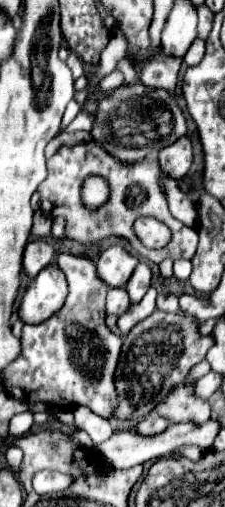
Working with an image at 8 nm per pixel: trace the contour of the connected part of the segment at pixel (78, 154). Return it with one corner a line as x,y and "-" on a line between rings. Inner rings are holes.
89,141
89,143
79,143
73,147
61,147
59,153
47,161
47,171
49,171
47,179
39,185
41,209
51,217
65,219
65,229
67,229
65,237
67,239
87,245
87,243
99,243
107,237
119,237
119,239
129,241
129,245
141,257
149,259
155,265
159,265
163,259
171,259
171,261
193,259
193,255
197,251
197,243
199,243
197,229
183,225
169,213
167,197
165,197
165,191
161,185
161,181
167,175
161,171
157,159
143,159
139,163
121,163
119,159
113,159
107,151
101,151
101,147
97,143
-
85,175
101,175
101,177
109,179
111,197
109,197
109,203
101,211
89,213
89,211
85,211
85,207
81,207
79,191
81,191
81,179
85,179
-
141,215
161,219
173,231
173,239
161,251
149,251
149,249
141,247
141,241
133,235
133,223

